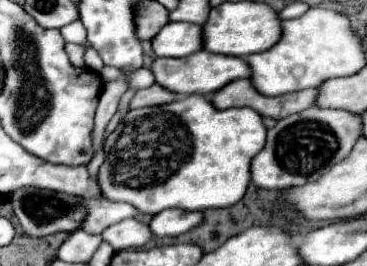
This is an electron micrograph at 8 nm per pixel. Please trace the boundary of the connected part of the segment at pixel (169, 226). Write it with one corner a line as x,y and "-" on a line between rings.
171,208
153,216
149,226
157,236
179,236
199,226
201,222
203,222
203,212
181,212
179,208

